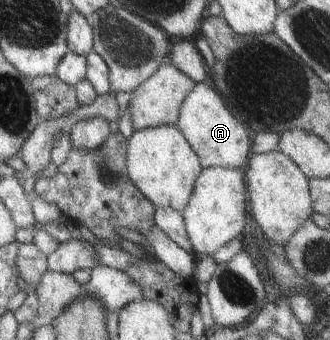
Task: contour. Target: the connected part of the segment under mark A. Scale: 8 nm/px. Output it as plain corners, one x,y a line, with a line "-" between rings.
206,81
198,82
185,95
177,109
174,126
184,135
202,168
218,166
242,169
252,154
250,129
228,111
220,95
214,89
206,87

